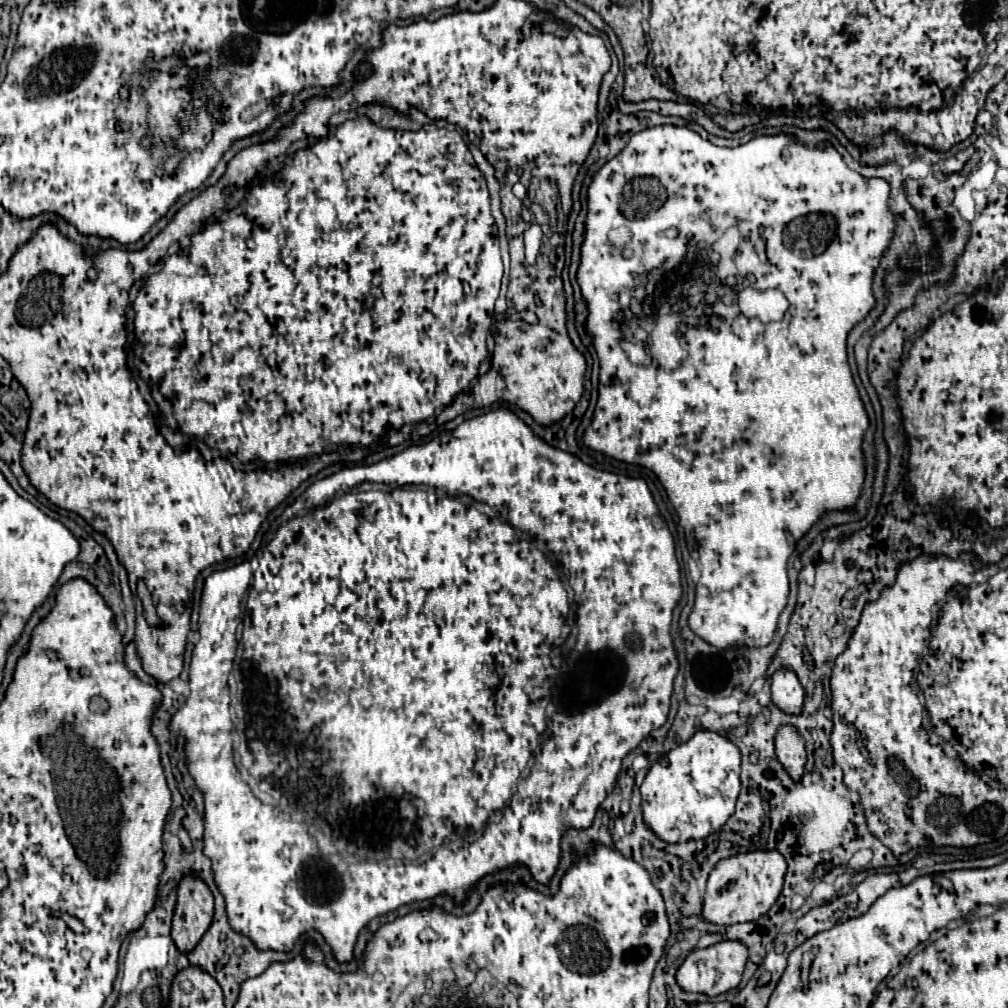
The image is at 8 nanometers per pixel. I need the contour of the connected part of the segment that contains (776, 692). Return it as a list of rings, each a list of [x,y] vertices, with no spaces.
[[[780,668],[778,672],[772,674],[770,682],[772,682],[774,704],[784,712],[798,714],[802,710],[802,702],[804,702],[804,688],[802,688],[798,676],[788,668]]]

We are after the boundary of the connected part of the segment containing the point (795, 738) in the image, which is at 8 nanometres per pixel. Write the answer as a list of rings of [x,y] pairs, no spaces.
[[[790,724],[780,726],[776,732],[776,756],[786,772],[794,780],[800,780],[806,764],[806,748],[800,732],[796,732],[796,728],[792,728]]]

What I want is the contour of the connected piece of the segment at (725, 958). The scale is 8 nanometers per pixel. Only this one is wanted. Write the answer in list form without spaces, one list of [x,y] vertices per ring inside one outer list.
[[[720,942],[716,946],[696,950],[678,968],[676,982],[680,984],[680,988],[684,992],[702,992],[702,994],[708,994],[708,996],[724,994],[724,992],[728,992],[728,990],[732,990],[740,984],[746,958],[748,958],[746,946],[740,944],[740,942]]]

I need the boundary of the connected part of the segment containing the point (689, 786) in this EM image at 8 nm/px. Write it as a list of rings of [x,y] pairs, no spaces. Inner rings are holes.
[[[698,730],[688,742],[660,756],[646,774],[640,786],[644,824],[668,844],[702,840],[718,832],[736,808],[740,762],[740,748],[732,740],[712,730]]]

